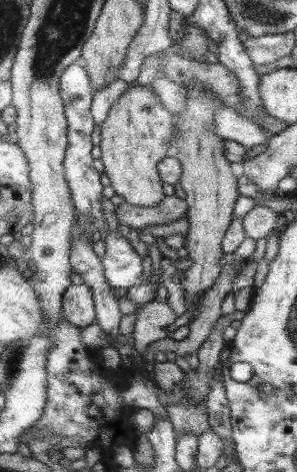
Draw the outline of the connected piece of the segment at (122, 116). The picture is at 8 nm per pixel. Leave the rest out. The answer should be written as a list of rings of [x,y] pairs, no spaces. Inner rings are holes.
[[[130,85],[110,108],[108,117],[101,123],[101,159],[116,195],[129,205],[157,207],[164,199],[163,182],[158,163],[174,140],[176,118],[149,85]]]

